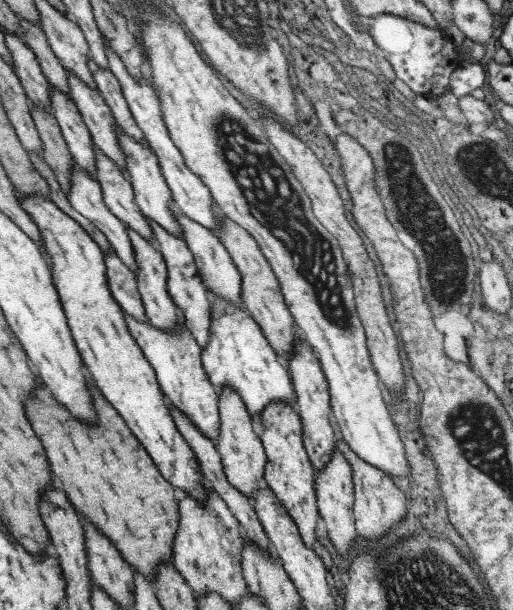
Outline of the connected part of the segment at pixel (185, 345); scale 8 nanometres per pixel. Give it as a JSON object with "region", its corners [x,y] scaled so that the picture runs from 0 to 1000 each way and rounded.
{"region":[[[246,513],[244,525],[250,543],[304,610],[304,620],[324,654],[355,672],[394,711],[421,725],[429,700],[427,644],[407,625],[402,608],[394,605],[394,572],[370,546],[359,520],[345,526],[335,543],[312,539],[290,526],[269,526]]]}

